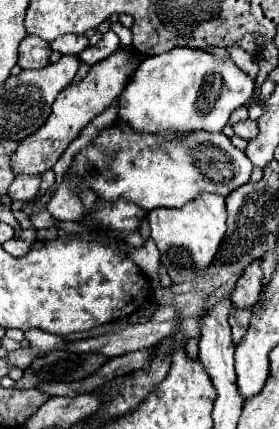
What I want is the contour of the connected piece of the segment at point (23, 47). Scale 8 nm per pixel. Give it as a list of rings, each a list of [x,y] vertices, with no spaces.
[[[27,35],[19,45],[17,65],[21,69],[43,69],[49,65],[49,57],[51,57],[49,43],[43,43],[43,39],[35,39],[33,35]]]

